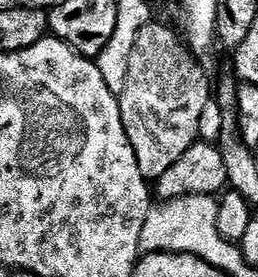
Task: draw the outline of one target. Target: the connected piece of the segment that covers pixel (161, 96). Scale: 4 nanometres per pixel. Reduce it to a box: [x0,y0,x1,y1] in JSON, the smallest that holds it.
[118,22,213,182]

